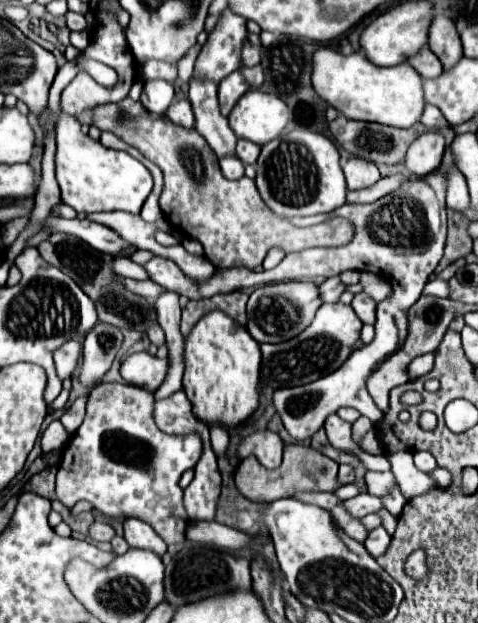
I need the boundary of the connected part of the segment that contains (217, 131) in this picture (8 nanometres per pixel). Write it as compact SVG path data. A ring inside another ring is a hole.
M191 80L189 102L195 114L195 130L207 140L213 152L221 156L235 156L237 136L229 128L227 118L219 110L217 102L217 86L213 82Z

